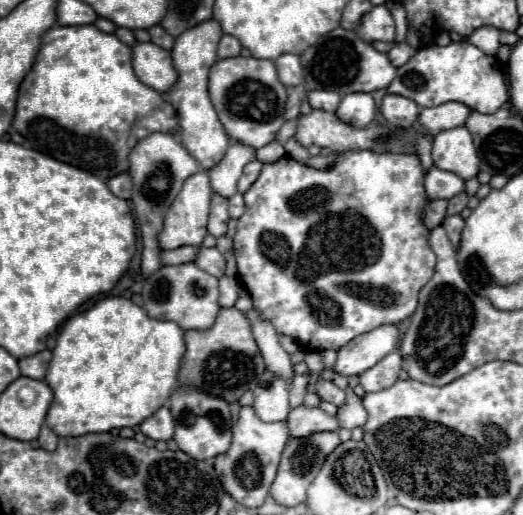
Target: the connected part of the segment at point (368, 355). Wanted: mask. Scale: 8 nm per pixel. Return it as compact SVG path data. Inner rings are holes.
M398 324L378 326L376 330L356 336L352 342L348 342L338 350L338 362L334 370L344 376L366 372L376 362L380 362L380 358L396 350L400 336L402 334Z

